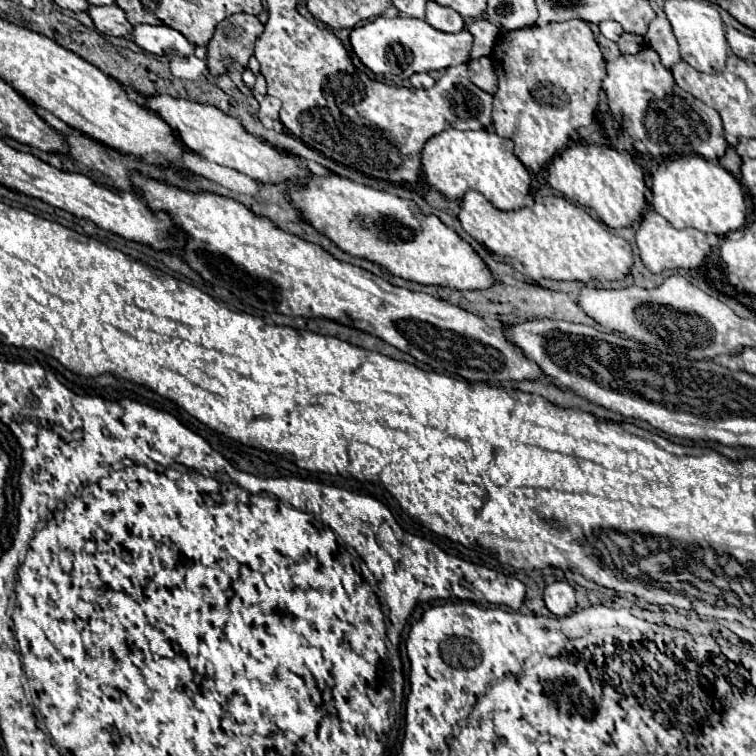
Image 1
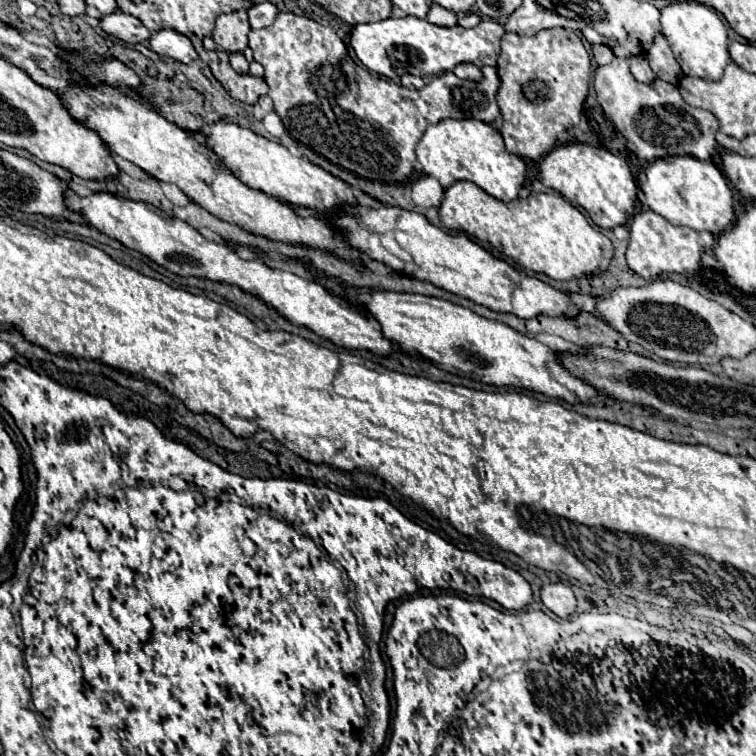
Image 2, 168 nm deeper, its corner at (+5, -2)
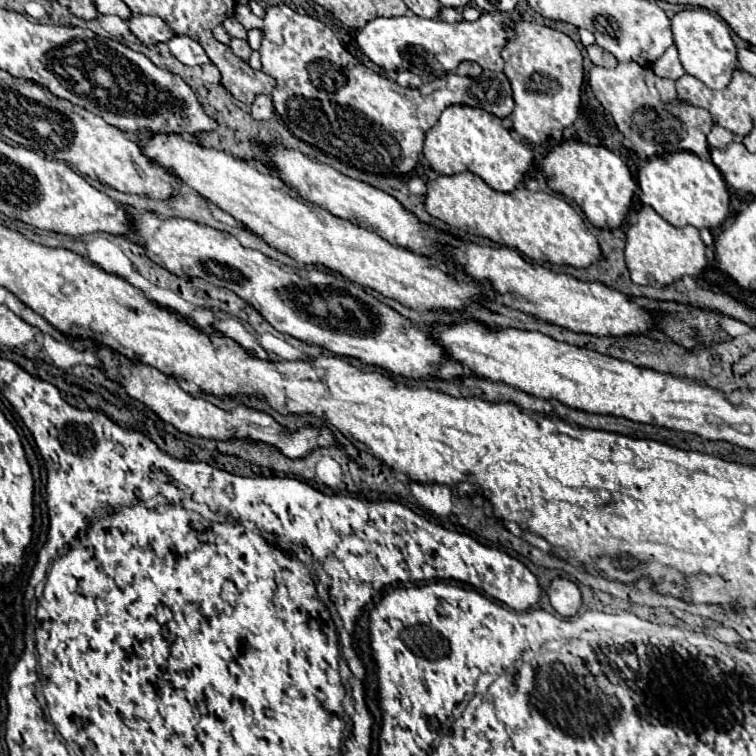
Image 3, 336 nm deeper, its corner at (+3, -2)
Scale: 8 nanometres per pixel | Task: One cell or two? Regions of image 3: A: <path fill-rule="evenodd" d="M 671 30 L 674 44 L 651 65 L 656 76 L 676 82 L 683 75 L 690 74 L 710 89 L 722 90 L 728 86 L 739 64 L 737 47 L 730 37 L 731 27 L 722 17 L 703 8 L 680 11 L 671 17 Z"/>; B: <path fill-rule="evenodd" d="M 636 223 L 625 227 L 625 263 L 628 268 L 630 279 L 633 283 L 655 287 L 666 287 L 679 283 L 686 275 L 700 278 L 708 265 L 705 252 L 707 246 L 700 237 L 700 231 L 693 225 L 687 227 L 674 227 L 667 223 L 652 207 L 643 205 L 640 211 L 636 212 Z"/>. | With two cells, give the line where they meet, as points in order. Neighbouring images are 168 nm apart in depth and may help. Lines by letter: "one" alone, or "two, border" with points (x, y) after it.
A: two, border (674, 44), (678, 51), (679, 61), (686, 73)
B: one

